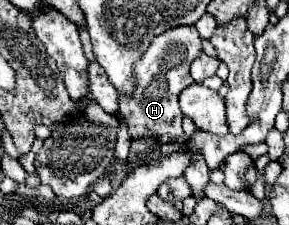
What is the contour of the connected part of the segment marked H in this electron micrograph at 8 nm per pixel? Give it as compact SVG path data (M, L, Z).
M176 26L152 40L144 56L134 64L132 78L136 82L132 96L120 94L118 96L118 116L124 120L130 138L140 138L146 134L156 134L156 136L182 136L182 112L178 106L178 94L192 84L190 76L190 64L192 60L200 54L202 44L198 30L194 26Z

